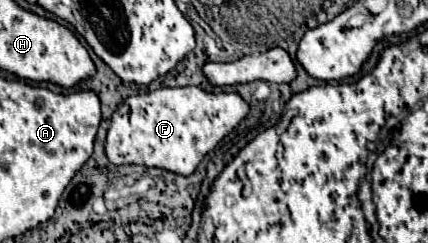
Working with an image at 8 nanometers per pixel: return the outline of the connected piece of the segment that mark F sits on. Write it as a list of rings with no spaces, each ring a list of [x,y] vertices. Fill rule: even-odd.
[[[196,86],[162,87],[128,97],[110,119],[106,157],[114,165],[148,165],[188,177],[248,113],[250,105],[240,95],[209,93]]]

